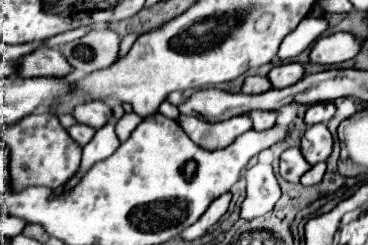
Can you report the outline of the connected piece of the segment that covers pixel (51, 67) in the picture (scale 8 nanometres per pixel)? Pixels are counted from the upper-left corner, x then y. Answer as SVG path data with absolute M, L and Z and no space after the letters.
M37 48L35 52L21 58L17 66L17 76L67 76L73 68L63 60L59 50Z

